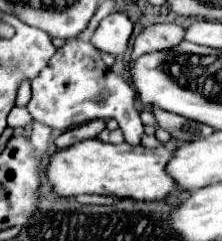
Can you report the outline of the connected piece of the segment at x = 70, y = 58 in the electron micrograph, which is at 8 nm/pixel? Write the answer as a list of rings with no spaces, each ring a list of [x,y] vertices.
[[[74,38],[58,48],[46,68],[32,80],[32,100],[28,102],[28,112],[34,120],[54,130],[66,130],[94,118],[118,120],[126,142],[140,146],[144,124],[140,122],[134,100],[134,88],[102,62],[100,52],[88,40]]]

